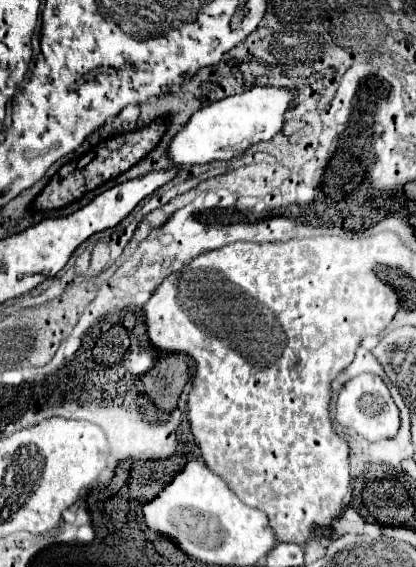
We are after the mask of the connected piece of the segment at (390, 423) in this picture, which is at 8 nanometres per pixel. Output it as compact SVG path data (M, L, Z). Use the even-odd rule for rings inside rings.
M360 374L344 384L344 388L336 400L336 420L342 428L356 432L356 434L368 438L370 442L390 438L400 428L398 408L394 404L394 400L390 398L390 392L386 388L386 384L382 382L382 378L378 378L374 374Z

